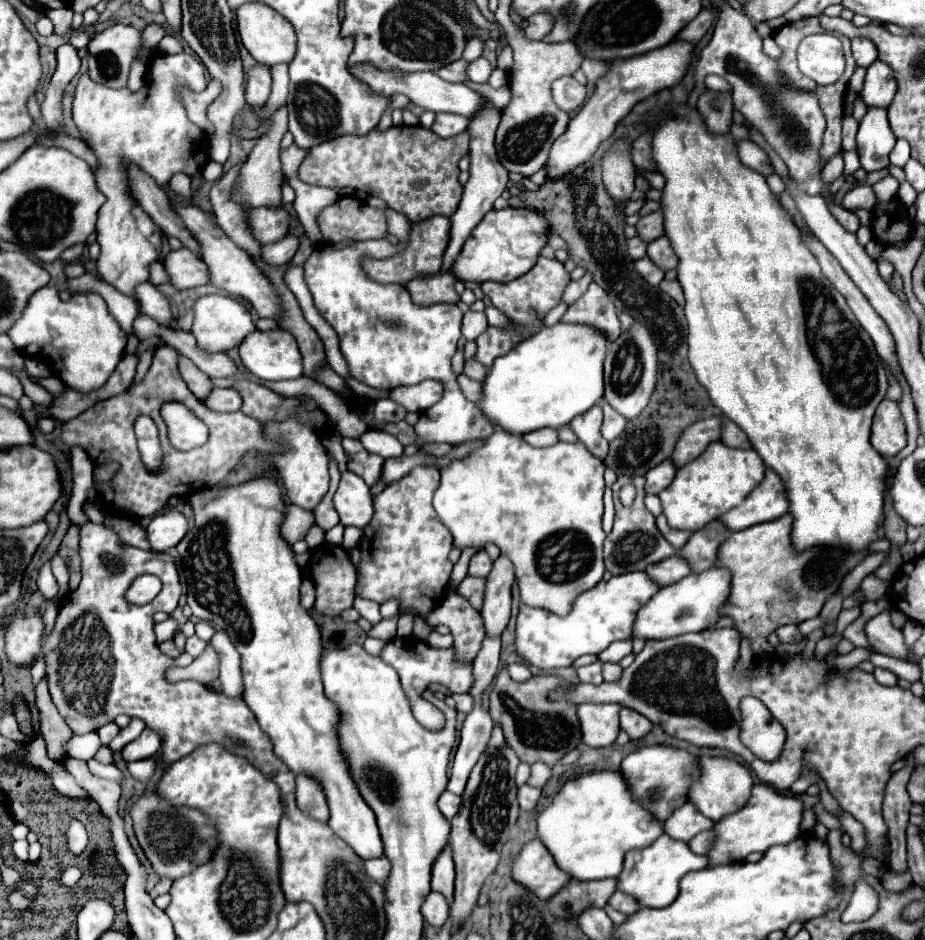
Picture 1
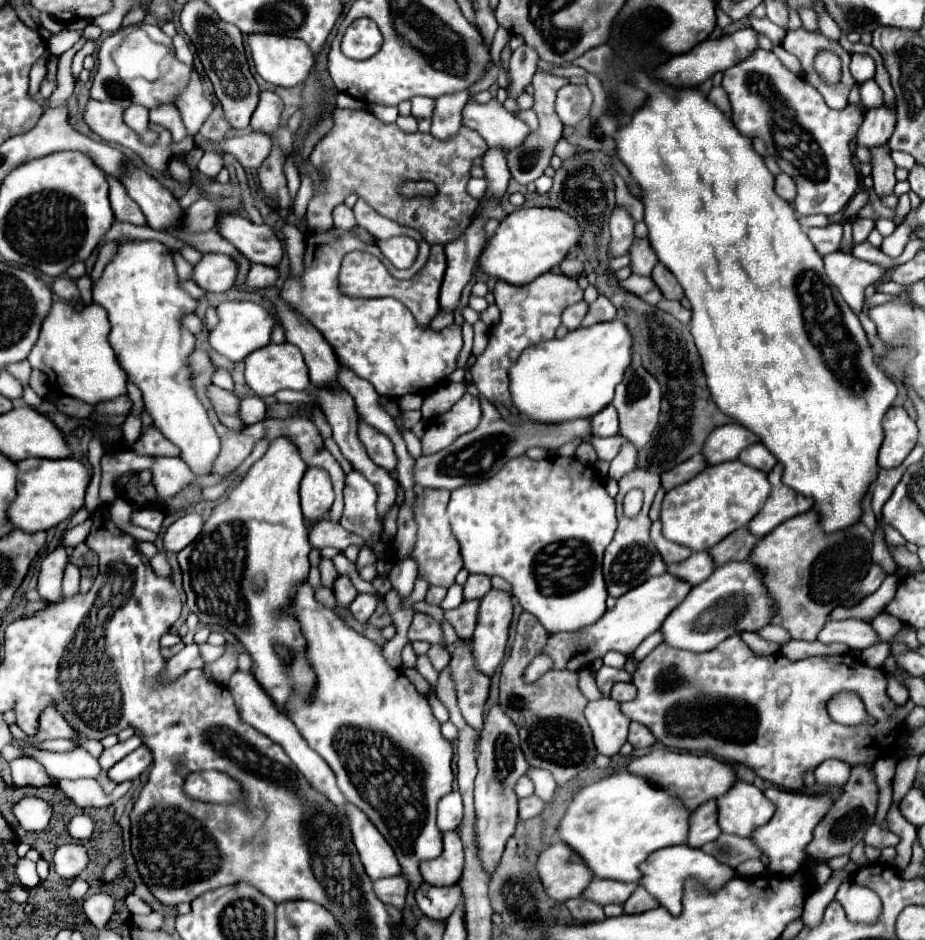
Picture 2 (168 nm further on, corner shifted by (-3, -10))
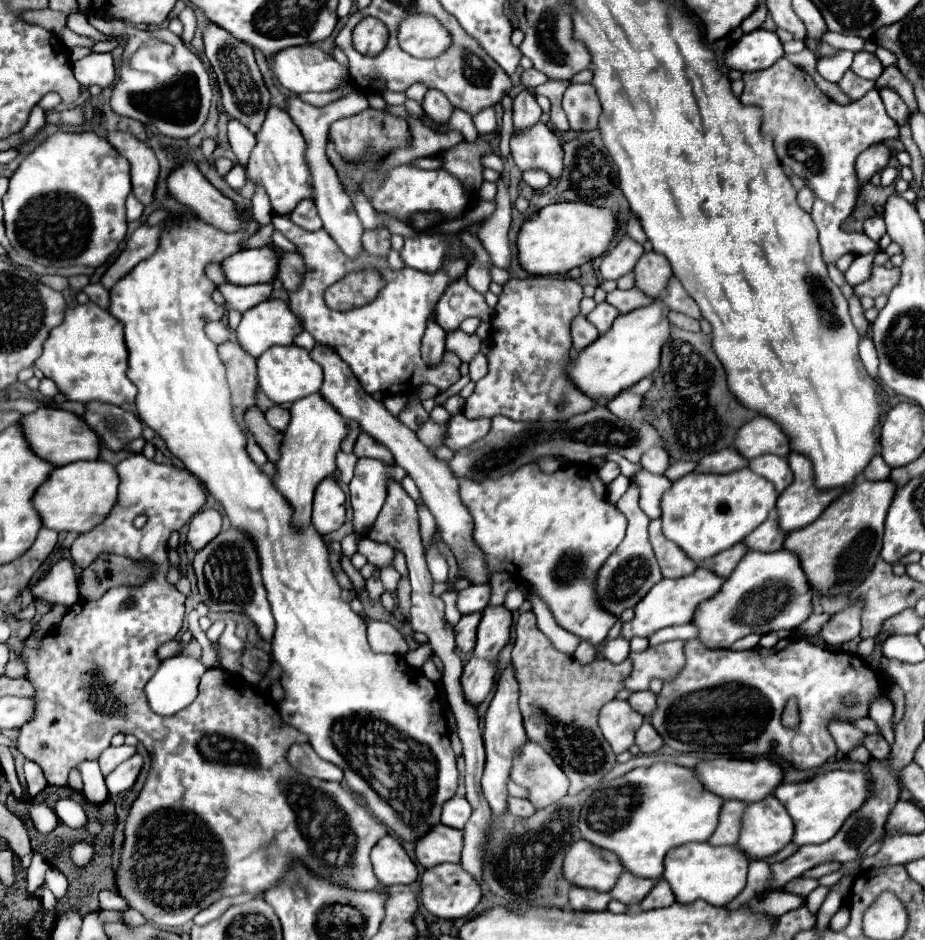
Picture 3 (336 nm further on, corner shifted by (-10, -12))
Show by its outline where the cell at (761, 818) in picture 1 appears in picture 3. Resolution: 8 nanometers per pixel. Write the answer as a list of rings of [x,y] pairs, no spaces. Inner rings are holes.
[[[834,770],[826,774],[818,774],[816,778],[808,782],[796,782],[796,784],[780,784],[774,792],[774,796],[786,806],[792,822],[794,822],[794,838],[792,842],[796,846],[806,846],[810,842],[822,844],[838,832],[838,828],[844,824],[846,816],[856,812],[868,794],[868,778],[864,772],[844,772]]]

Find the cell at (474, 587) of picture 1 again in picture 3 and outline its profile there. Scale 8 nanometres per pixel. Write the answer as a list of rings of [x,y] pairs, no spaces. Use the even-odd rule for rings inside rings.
[[[474,612],[474,614],[462,616],[460,622],[454,626],[454,632],[456,632],[456,648],[460,652],[468,652],[468,650],[474,648],[478,622],[480,622],[480,612]]]

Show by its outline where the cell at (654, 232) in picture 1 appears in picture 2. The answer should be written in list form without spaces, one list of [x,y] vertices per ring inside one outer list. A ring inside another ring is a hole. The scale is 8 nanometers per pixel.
[[[635,240],[631,250],[629,250],[629,256],[631,256],[631,272],[633,274],[639,274],[639,276],[651,276],[651,270],[655,268],[655,264],[659,262],[655,252],[649,248],[649,240]]]

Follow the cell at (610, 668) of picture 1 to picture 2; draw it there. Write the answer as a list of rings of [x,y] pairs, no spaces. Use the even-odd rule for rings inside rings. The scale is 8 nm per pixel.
[[[617,682],[611,690],[611,698],[617,702],[629,702],[637,696],[637,688],[631,682]]]

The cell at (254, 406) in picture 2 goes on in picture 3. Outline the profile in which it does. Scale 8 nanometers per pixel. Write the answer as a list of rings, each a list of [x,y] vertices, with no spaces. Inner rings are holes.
[[[272,406],[270,410],[266,410],[266,422],[274,428],[274,430],[284,430],[286,426],[288,426],[288,422],[290,422],[290,412],[286,410],[286,408],[282,408],[282,406]]]

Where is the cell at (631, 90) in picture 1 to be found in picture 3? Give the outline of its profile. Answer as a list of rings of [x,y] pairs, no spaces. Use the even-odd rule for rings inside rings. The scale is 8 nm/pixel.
[[[758,28],[754,32],[744,34],[724,52],[724,64],[740,72],[762,70],[774,64],[774,60],[782,58],[782,54],[782,42],[778,40],[776,32]]]

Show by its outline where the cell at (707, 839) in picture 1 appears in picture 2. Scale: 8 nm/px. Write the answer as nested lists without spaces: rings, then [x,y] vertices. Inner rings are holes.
[[[721,834],[715,842],[705,844],[703,850],[707,854],[711,854],[713,858],[719,858],[719,862],[723,862],[731,868],[737,868],[745,860],[763,856],[763,852],[759,850],[759,846],[755,846],[753,840],[747,840],[741,836],[731,836],[731,834]]]

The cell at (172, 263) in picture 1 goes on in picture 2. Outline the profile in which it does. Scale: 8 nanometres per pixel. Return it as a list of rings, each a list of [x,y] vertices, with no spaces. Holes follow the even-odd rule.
[[[205,254],[193,278],[207,292],[229,292],[235,282],[235,262],[227,254]]]

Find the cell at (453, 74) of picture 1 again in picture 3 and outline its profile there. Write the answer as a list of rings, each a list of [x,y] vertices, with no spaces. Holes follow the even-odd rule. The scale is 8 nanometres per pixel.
[[[428,90],[428,94],[424,96],[424,102],[422,102],[422,108],[424,108],[426,116],[430,116],[438,124],[448,124],[450,116],[454,112],[454,106],[450,104],[450,100],[446,96],[442,96],[442,92],[438,92],[438,90]]]

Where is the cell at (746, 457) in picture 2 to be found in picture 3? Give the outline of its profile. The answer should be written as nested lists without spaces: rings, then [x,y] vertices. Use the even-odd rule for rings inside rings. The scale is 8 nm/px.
[[[762,454],[758,458],[752,458],[748,468],[752,472],[756,472],[758,476],[770,480],[778,492],[782,492],[792,480],[792,470],[790,470],[786,458],[776,456],[776,454]]]

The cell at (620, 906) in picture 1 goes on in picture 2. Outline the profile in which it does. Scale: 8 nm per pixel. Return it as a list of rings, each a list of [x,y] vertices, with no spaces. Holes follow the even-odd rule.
[[[641,884],[631,894],[631,898],[623,904],[623,908],[625,908],[627,914],[639,914],[639,912],[645,912],[645,910],[653,910],[657,906],[659,906],[659,902],[651,894],[647,894],[645,886],[641,886]]]

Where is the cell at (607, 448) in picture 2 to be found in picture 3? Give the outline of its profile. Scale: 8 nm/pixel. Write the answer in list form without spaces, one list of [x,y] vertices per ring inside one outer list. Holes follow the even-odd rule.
[[[604,462],[604,464],[602,464],[602,468],[598,470],[598,476],[602,478],[602,482],[604,482],[604,484],[612,482],[618,474],[620,474],[620,466],[618,466],[616,462]]]

